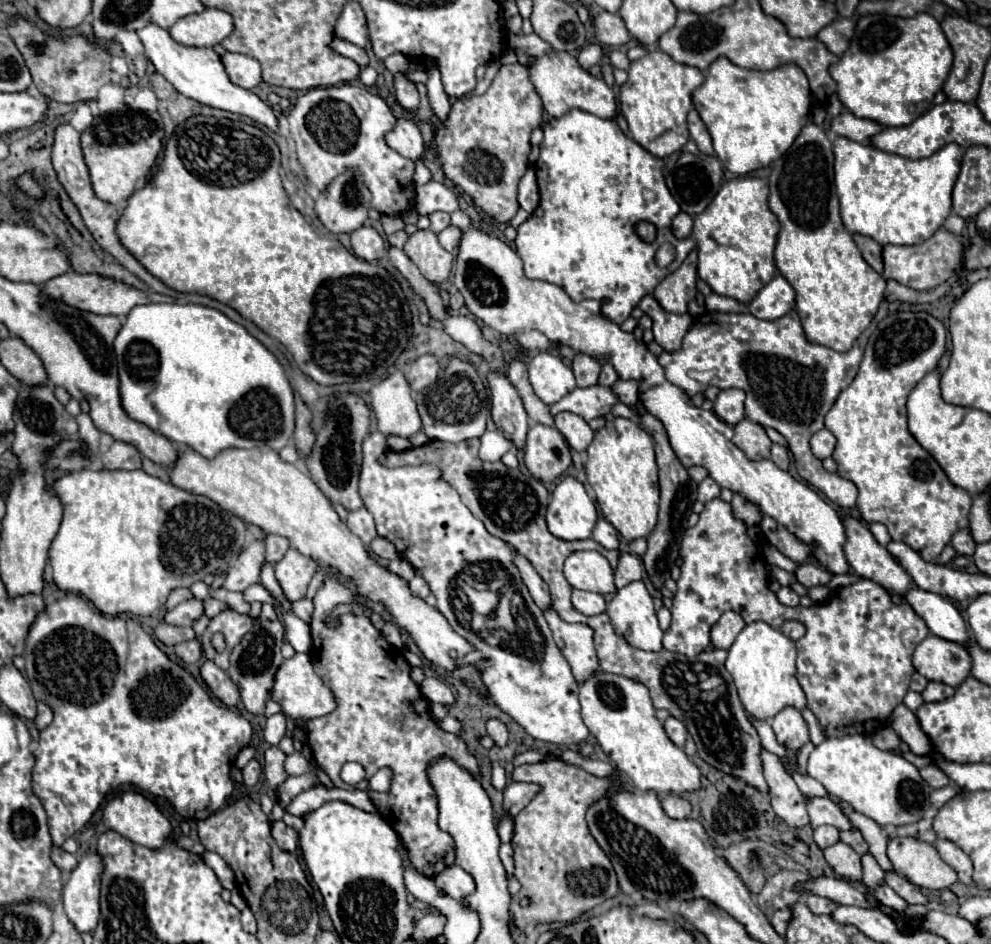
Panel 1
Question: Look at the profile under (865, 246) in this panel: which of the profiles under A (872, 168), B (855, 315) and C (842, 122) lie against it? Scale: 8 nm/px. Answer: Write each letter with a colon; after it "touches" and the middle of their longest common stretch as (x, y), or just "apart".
A: touches (869, 237)
B: touches (862, 255)
C: apart

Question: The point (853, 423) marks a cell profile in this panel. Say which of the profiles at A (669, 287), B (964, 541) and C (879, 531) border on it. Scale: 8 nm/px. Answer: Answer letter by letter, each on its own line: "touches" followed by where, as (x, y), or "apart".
A: apart
B: touches (956, 532)
C: touches (884, 525)

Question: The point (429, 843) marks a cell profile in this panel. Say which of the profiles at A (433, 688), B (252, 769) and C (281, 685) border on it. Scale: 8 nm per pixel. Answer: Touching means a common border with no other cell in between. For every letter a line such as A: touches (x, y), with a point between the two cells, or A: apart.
A: touches (422, 695)
B: apart
C: touches (326, 687)

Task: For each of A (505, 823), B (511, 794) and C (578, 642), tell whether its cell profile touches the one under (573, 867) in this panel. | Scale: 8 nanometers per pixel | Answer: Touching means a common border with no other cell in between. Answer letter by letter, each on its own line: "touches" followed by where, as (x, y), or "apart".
A: touches (514, 829)
B: touches (532, 798)
C: apart

